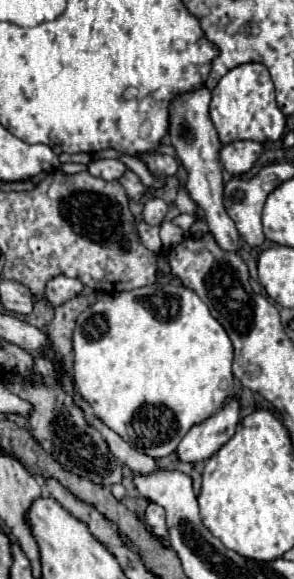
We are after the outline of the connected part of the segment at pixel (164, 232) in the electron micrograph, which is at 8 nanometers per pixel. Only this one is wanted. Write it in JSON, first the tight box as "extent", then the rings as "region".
{"extent":[159,221,189,247],"region":[[[165,221],[165,223],[161,225],[159,235],[161,235],[161,243],[163,243],[163,247],[173,247],[173,245],[179,245],[189,233],[183,231],[183,229],[179,229],[179,227],[173,225],[171,221]]]}

